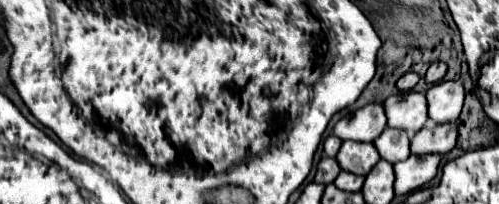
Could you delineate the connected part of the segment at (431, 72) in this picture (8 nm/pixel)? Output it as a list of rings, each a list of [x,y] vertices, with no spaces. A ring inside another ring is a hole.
[[[437,61],[437,63],[433,63],[433,65],[427,69],[427,73],[425,73],[425,81],[433,85],[433,83],[437,83],[437,81],[443,79],[445,71],[447,71],[447,65],[441,63],[441,61]]]

